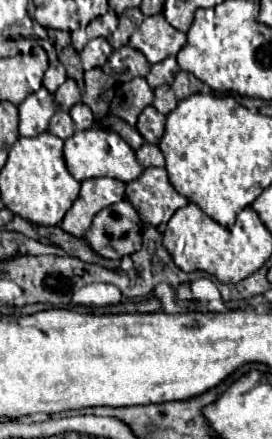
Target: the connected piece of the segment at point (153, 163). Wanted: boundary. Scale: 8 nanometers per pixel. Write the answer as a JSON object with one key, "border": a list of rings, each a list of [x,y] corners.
{"border":[[[144,143],[144,145],[136,151],[136,157],[138,157],[138,161],[140,161],[142,167],[164,167],[164,155],[162,155],[162,151],[158,149],[158,145]]]}

